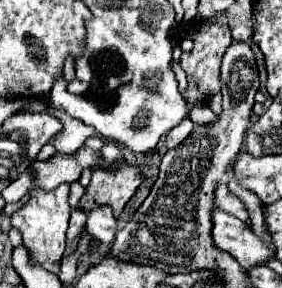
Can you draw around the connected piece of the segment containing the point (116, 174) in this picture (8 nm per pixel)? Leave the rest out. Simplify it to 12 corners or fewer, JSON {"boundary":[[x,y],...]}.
{"boundary":[[137,165],[95,169],[81,209],[115,217],[145,181]]}

